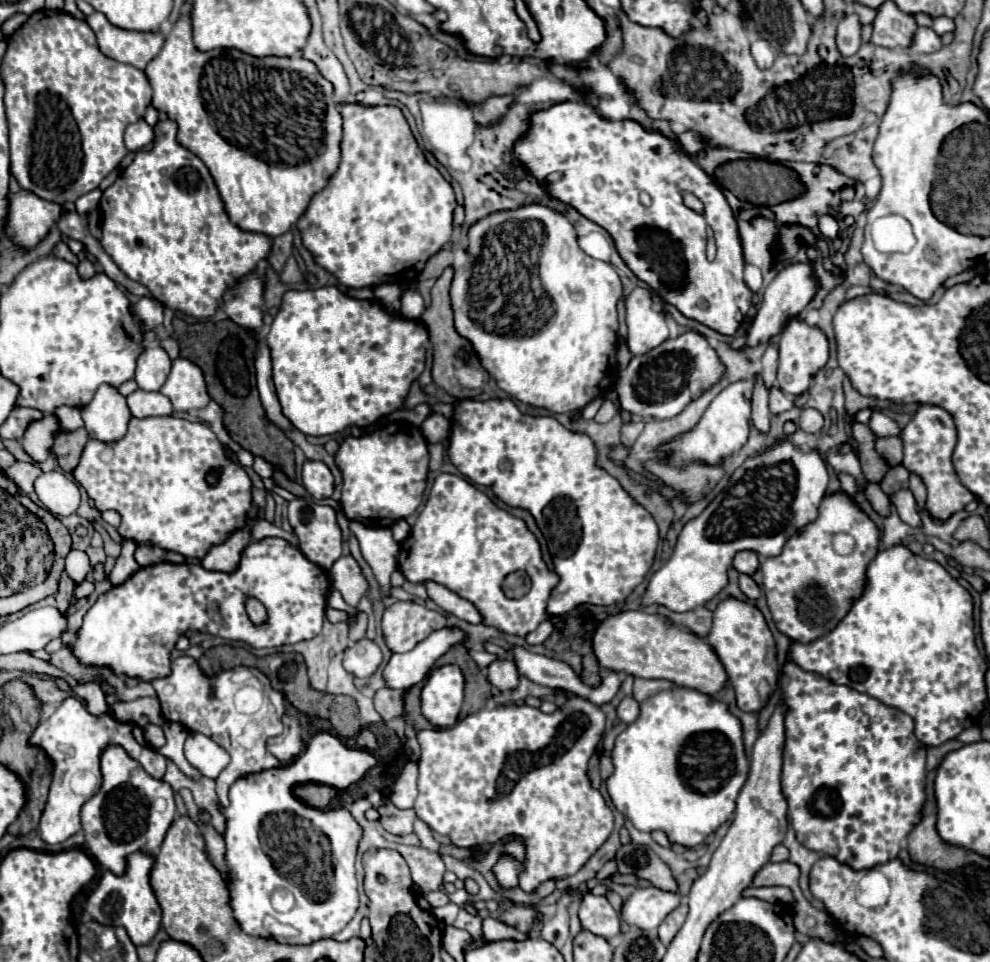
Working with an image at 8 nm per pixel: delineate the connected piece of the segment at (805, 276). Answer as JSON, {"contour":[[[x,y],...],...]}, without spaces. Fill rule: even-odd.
{"contour":[[[810,261],[808,263],[792,263],[792,265],[784,267],[764,291],[764,299],[762,299],[756,319],[748,331],[746,345],[754,347],[760,343],[768,343],[774,335],[778,335],[782,331],[784,323],[788,323],[792,317],[796,317],[812,301],[816,291],[818,291],[818,279],[814,277],[814,265]]]}

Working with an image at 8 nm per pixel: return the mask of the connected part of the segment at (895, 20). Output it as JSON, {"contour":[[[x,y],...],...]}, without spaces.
{"contour":[[[886,1],[876,9],[872,27],[872,43],[882,47],[910,47],[918,29],[914,15],[900,11],[894,1]]]}

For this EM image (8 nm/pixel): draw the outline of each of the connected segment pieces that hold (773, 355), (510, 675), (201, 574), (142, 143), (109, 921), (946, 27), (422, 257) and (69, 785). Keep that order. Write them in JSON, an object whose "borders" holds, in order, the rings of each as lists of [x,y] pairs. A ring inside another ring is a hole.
{"borders":[[[[768,345],[764,355],[762,355],[762,379],[766,387],[772,387],[776,381],[776,369],[778,369],[778,349]]],[[[496,659],[490,667],[488,667],[488,681],[498,687],[500,691],[512,691],[518,685],[518,669],[514,665],[514,661],[508,659]]],[[[284,539],[252,541],[242,553],[238,569],[230,575],[188,563],[142,567],[126,583],[98,597],[84,615],[70,649],[82,665],[110,667],[114,675],[150,683],[170,675],[170,653],[188,629],[244,641],[254,649],[280,647],[316,637],[324,623],[328,593],[328,571],[310,563],[300,549]],[[248,595],[264,603],[268,611],[266,623],[256,625],[250,621],[244,609]]],[[[140,119],[140,121],[126,127],[124,143],[126,143],[128,151],[140,151],[140,149],[148,147],[152,143],[152,139],[154,139],[154,131],[144,119]]],[[[136,851],[128,857],[128,867],[124,875],[114,875],[110,871],[104,871],[96,891],[90,895],[86,903],[88,915],[104,925],[104,927],[124,927],[128,931],[128,937],[134,945],[148,945],[154,935],[160,929],[160,907],[154,897],[154,891],[150,887],[150,869],[154,859]]],[[[936,17],[934,19],[934,25],[932,25],[932,29],[938,33],[938,35],[944,35],[944,33],[948,33],[948,31],[954,31],[954,19],[950,19],[950,17]]],[[[342,105],[340,107],[342,119],[344,119],[344,127],[342,127],[342,159],[340,159],[340,167],[338,171],[330,177],[330,183],[314,195],[314,199],[310,201],[310,207],[304,211],[302,219],[298,219],[298,231],[302,235],[302,243],[304,247],[314,255],[316,263],[322,265],[326,271],[330,271],[342,285],[346,287],[376,287],[380,283],[406,283],[418,277],[418,273],[424,269],[426,261],[438,253],[442,249],[442,245],[452,237],[452,211],[457,207],[456,199],[454,199],[454,191],[450,187],[450,183],[440,175],[440,171],[436,167],[432,167],[424,153],[418,149],[418,143],[402,115],[402,111],[398,107],[362,107],[362,105]]],[[[66,697],[62,705],[54,711],[54,715],[42,721],[32,737],[30,745],[42,747],[46,757],[52,761],[52,783],[50,793],[46,799],[46,809],[42,811],[38,833],[46,843],[62,843],[74,833],[80,831],[80,807],[100,789],[102,773],[100,773],[100,753],[108,745],[120,745],[126,753],[136,759],[144,771],[154,777],[162,779],[166,771],[166,759],[152,751],[146,745],[144,733],[134,723],[120,723],[110,713],[104,717],[96,717],[86,711],[86,707],[76,697]]]]}

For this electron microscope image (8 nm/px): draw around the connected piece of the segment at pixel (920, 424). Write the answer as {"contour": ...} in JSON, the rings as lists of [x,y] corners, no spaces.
{"contour":[[[922,405],[910,423],[900,433],[904,441],[904,461],[902,465],[916,473],[926,483],[926,511],[936,519],[948,519],[954,513],[962,511],[974,495],[960,483],[952,467],[952,451],[956,445],[956,427],[948,411],[934,405]]]}

